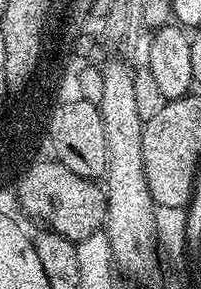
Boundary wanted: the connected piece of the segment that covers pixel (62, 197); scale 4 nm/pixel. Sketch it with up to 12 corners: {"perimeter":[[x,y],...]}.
{"perimeter":[[58,160],[26,170],[18,204],[76,243],[104,228],[98,180]]}

